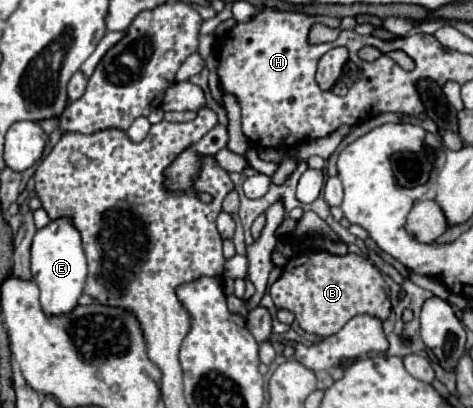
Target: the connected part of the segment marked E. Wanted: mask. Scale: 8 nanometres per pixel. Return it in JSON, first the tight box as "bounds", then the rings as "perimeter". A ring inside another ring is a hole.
{"bounds":[32,218,86,314],"perimeter":[[[70,218],[52,220],[48,226],[36,230],[32,242],[32,280],[40,288],[40,304],[46,314],[66,314],[82,296],[86,280],[86,254],[82,250],[82,240],[78,228],[74,228]]]}

